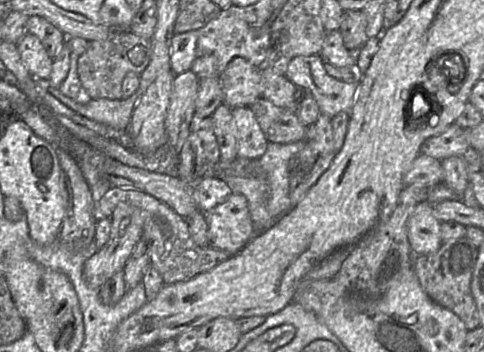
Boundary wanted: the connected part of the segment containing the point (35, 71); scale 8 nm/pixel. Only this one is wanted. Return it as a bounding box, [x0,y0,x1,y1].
[17,33,53,81]

